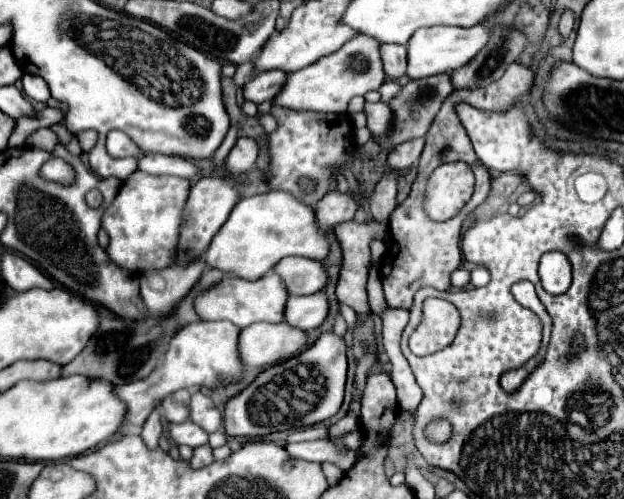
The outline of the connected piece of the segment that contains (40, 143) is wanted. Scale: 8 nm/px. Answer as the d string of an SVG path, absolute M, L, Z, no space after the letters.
M43 127L43 129L33 131L33 133L27 137L25 145L27 145L27 147L35 147L35 149L53 151L55 145L59 145L59 137L57 137L49 127Z

